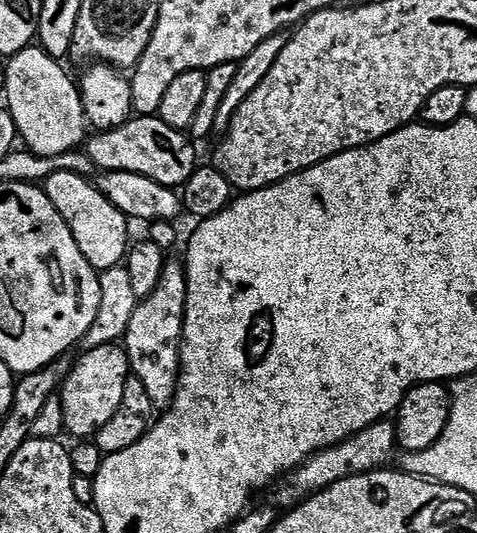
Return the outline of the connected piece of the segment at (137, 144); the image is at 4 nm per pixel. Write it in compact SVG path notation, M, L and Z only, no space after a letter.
M134 116L119 128L94 133L88 139L87 153L98 171L135 172L164 186L181 188L199 165L192 145L194 143L186 131L163 124L161 117Z

